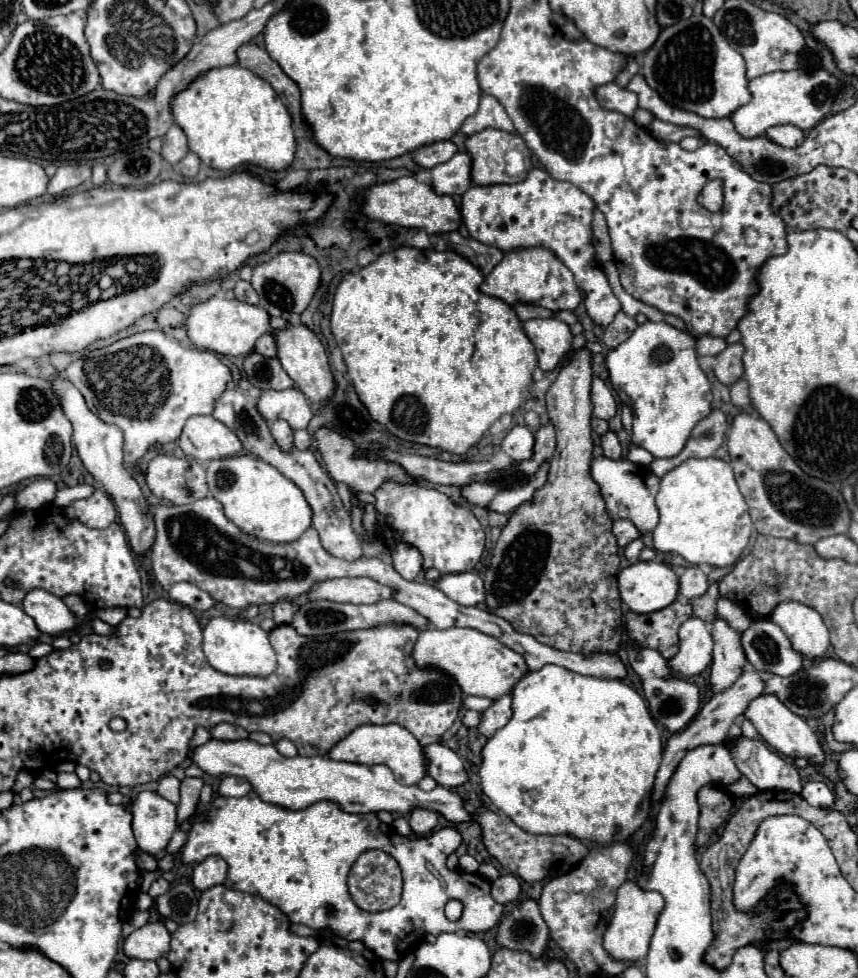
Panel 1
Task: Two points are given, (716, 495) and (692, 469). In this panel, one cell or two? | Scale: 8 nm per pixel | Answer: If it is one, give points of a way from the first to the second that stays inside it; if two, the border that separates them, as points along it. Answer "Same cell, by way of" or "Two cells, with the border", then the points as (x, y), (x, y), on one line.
Same cell, by way of (711, 478)

